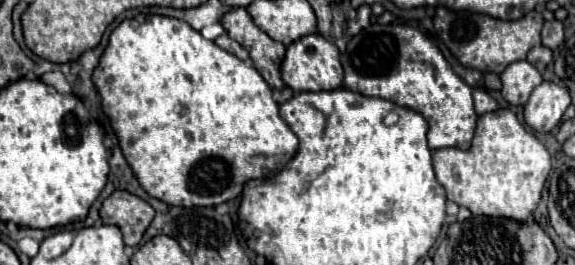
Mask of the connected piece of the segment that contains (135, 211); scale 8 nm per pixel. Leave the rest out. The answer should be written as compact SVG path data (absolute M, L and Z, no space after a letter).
M114 191L102 203L100 217L106 225L116 225L122 231L126 245L136 247L154 219L154 209L128 191Z

